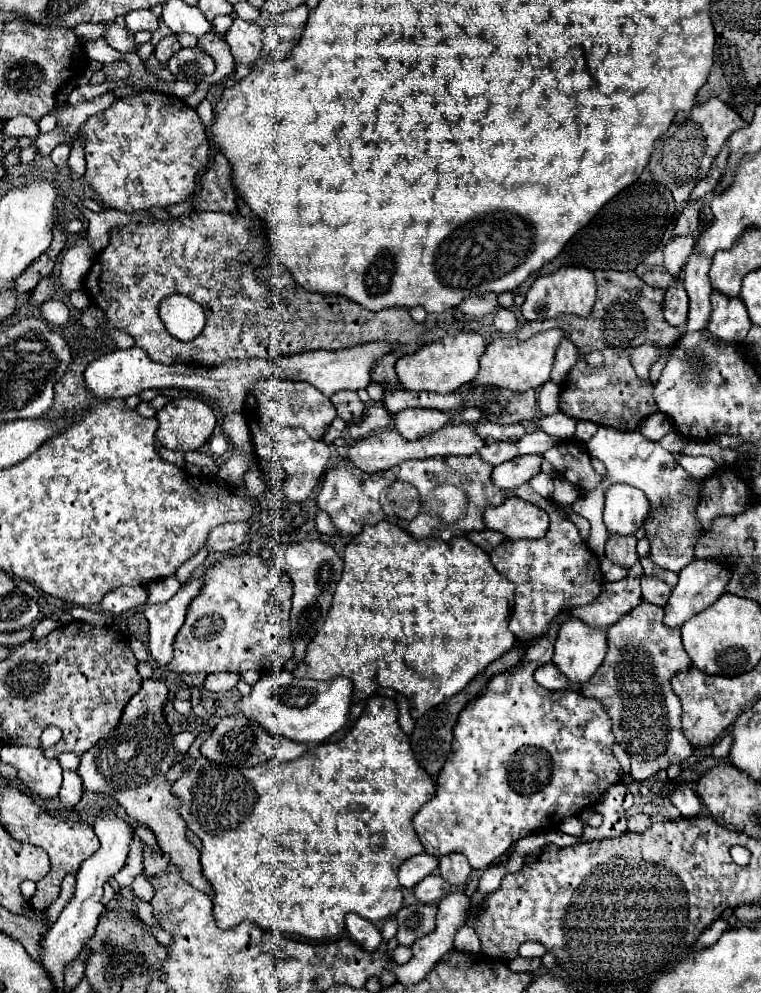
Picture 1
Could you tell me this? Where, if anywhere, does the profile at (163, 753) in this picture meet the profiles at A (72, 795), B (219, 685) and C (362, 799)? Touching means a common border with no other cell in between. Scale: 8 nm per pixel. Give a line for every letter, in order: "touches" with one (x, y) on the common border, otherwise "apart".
A: touches (81, 779)
B: apart
C: touches (203, 874)

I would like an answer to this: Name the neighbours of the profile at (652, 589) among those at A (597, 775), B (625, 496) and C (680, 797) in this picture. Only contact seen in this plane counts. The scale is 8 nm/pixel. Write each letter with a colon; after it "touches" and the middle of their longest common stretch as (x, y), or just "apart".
A: touches (640, 587)
B: apart
C: apart

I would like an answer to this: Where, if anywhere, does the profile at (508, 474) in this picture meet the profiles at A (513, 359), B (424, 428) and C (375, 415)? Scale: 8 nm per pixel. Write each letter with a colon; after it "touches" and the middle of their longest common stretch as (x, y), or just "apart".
A: apart
B: apart
C: apart

